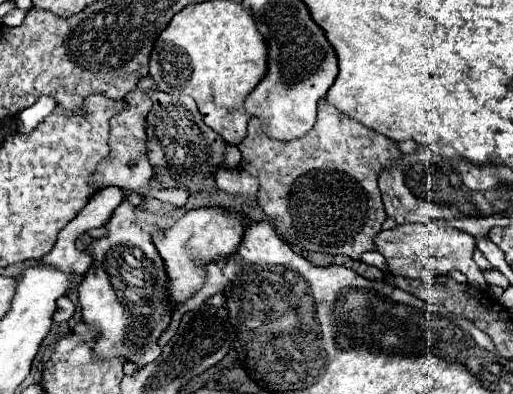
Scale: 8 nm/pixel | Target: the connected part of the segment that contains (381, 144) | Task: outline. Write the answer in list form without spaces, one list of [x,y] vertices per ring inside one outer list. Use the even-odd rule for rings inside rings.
[[[321,98],[317,122],[303,138],[295,138],[291,142],[273,140],[265,134],[263,122],[259,118],[251,118],[247,136],[239,144],[239,150],[243,156],[241,168],[255,176],[261,184],[257,192],[257,202],[285,242],[299,250],[343,254],[355,260],[359,260],[363,252],[375,250],[373,238],[381,232],[381,224],[387,218],[381,192],[377,188],[377,176],[401,154],[393,140],[367,130],[363,124],[337,112],[337,108],[331,108],[327,100]]]

